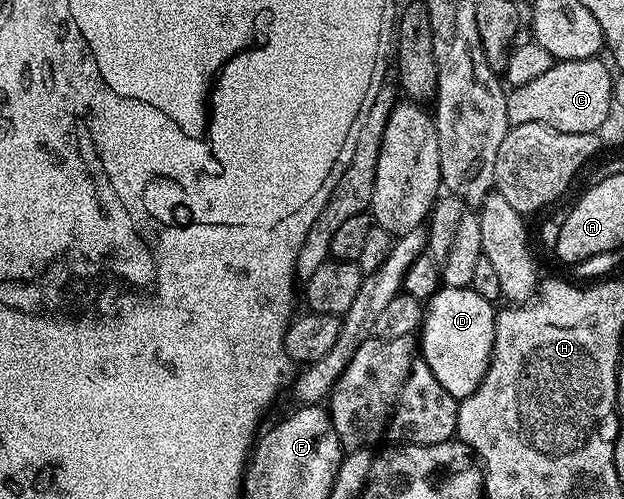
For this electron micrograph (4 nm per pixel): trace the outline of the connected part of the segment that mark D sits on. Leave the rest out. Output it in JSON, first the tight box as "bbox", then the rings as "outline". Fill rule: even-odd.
{"bbox":[418,286,497,400],"outline":[[[444,286],[436,291],[433,298],[427,299],[423,307],[423,322],[418,329],[420,350],[426,364],[430,364],[430,372],[434,372],[438,384],[442,384],[442,388],[446,388],[446,392],[450,392],[450,396],[457,400],[470,396],[486,376],[494,348],[496,311],[497,307],[490,300],[478,296],[478,292],[467,286]]]}

